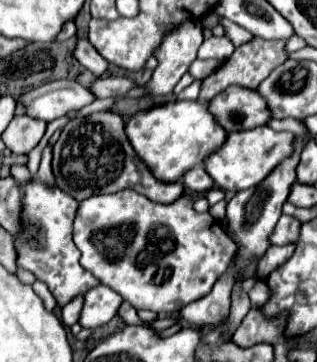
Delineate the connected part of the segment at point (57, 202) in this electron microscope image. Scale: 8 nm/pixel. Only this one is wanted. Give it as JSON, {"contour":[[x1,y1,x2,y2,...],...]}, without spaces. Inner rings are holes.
{"contour":[[40,180,20,184,24,190,24,234,16,238,18,266,30,270,38,280,46,282,60,306,68,304,74,296,86,294,100,282,80,266,80,250,72,242,72,222,78,202,68,198,60,188,46,188]]}

